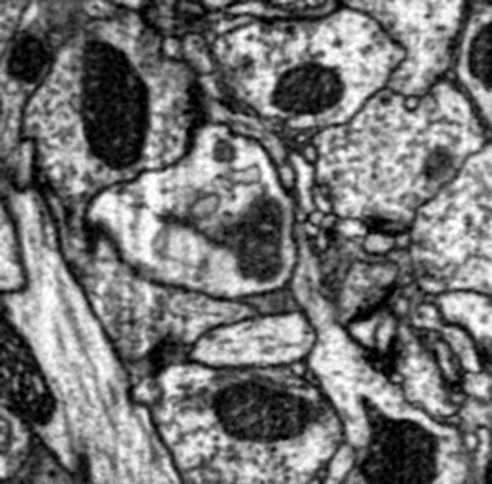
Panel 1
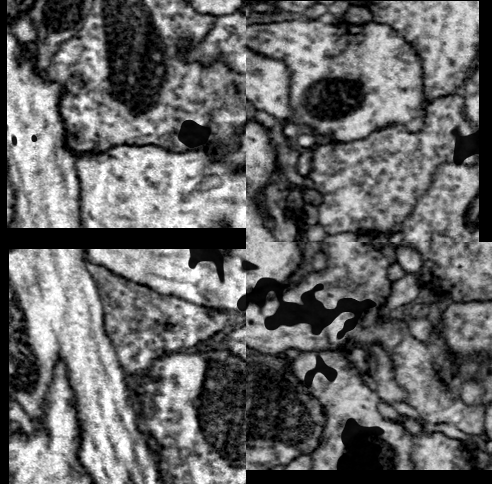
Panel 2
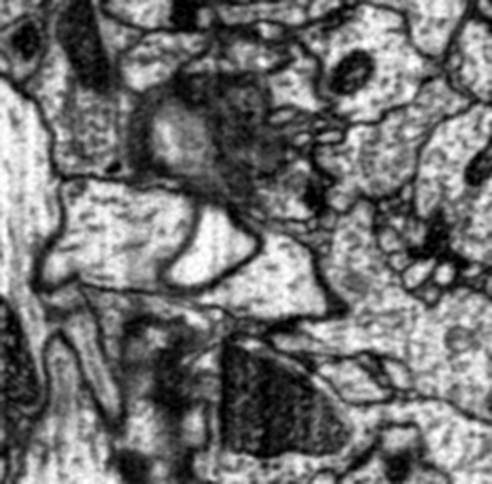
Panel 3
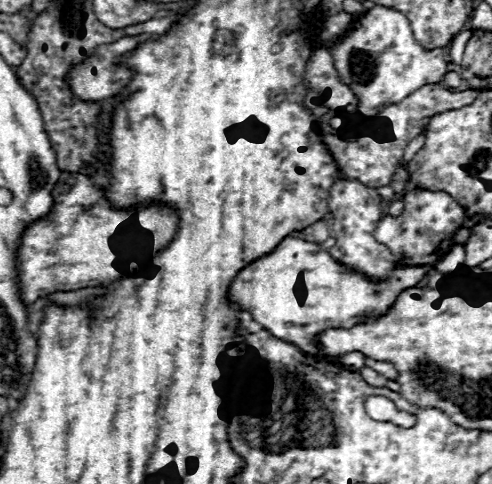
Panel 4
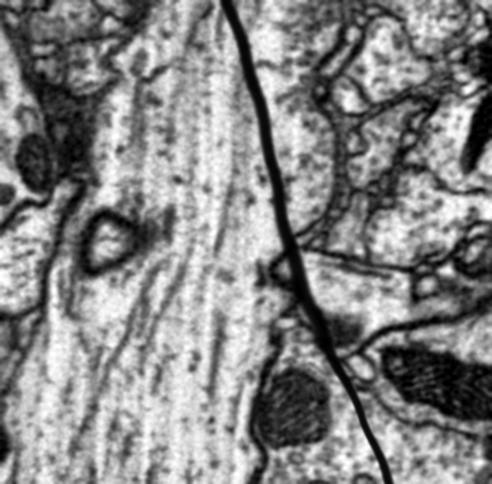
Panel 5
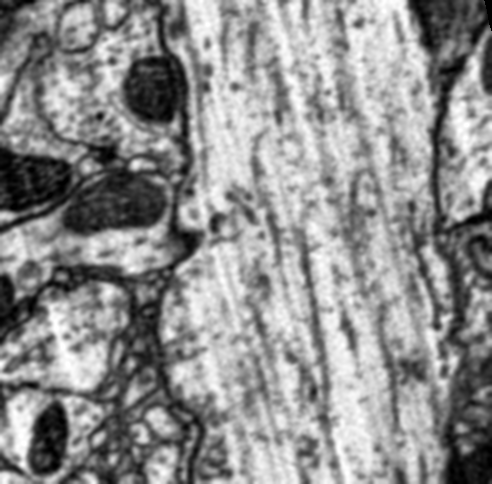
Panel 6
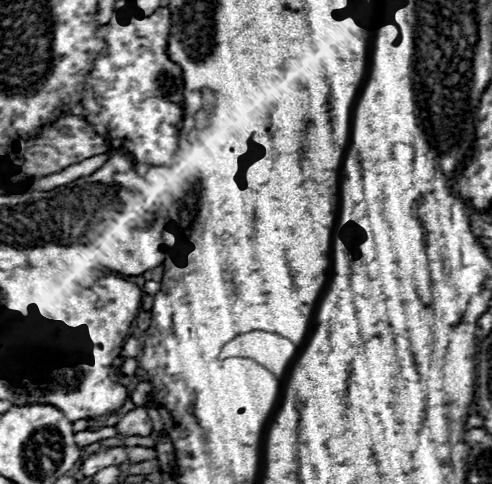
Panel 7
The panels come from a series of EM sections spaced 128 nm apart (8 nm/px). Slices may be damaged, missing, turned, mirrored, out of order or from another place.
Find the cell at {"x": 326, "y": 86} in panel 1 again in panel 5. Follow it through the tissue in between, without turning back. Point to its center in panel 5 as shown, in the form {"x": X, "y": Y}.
{"x": 384, "y": 66}

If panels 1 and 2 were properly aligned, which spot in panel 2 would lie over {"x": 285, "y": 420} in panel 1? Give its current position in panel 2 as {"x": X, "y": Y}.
{"x": 259, "y": 409}

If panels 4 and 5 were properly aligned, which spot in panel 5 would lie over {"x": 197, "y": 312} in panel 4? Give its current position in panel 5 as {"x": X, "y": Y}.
{"x": 210, "y": 308}

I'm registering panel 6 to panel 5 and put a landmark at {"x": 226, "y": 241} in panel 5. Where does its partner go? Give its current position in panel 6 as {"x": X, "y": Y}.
{"x": 280, "y": 227}

